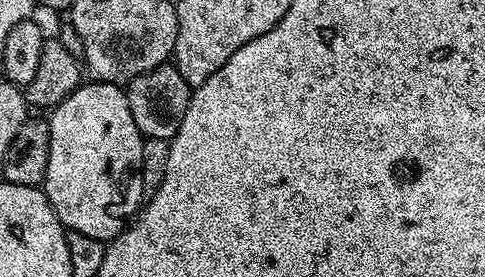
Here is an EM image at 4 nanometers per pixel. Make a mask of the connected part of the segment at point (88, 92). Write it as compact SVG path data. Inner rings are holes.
M89 82L50 111L49 168L41 189L62 226L106 244L125 228L123 173L142 163L144 137L133 120L126 89L114 82Z

